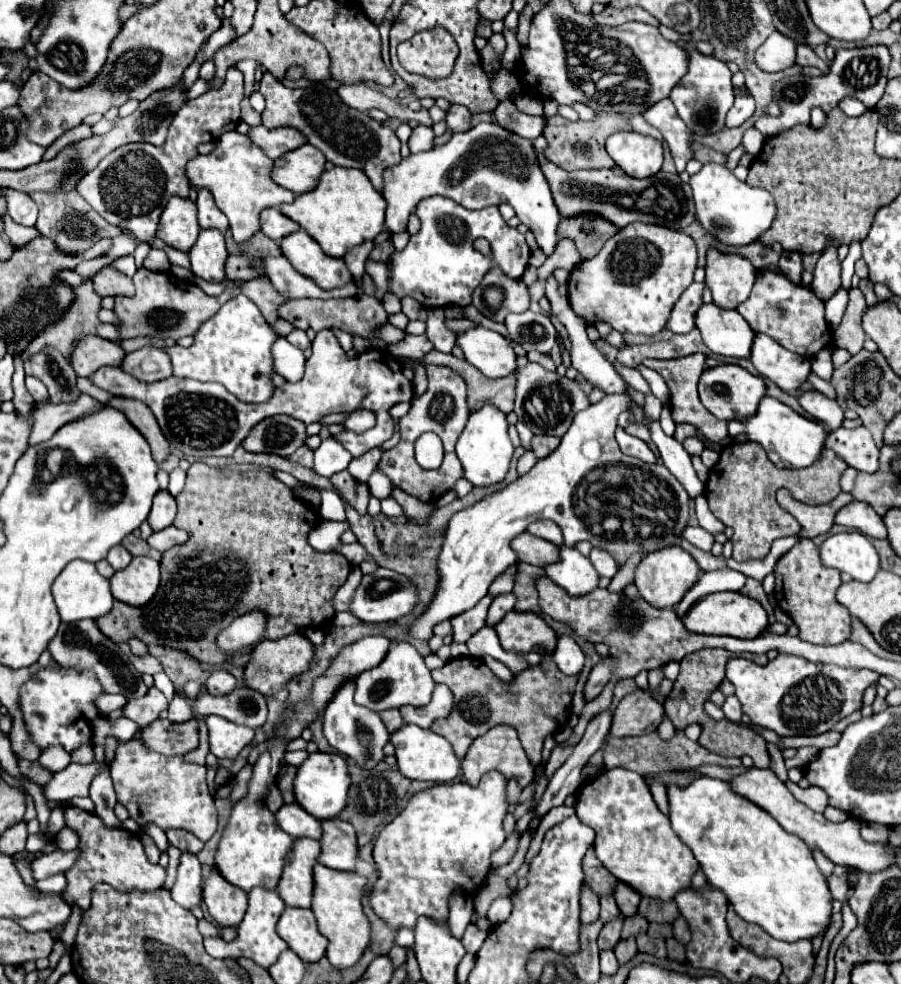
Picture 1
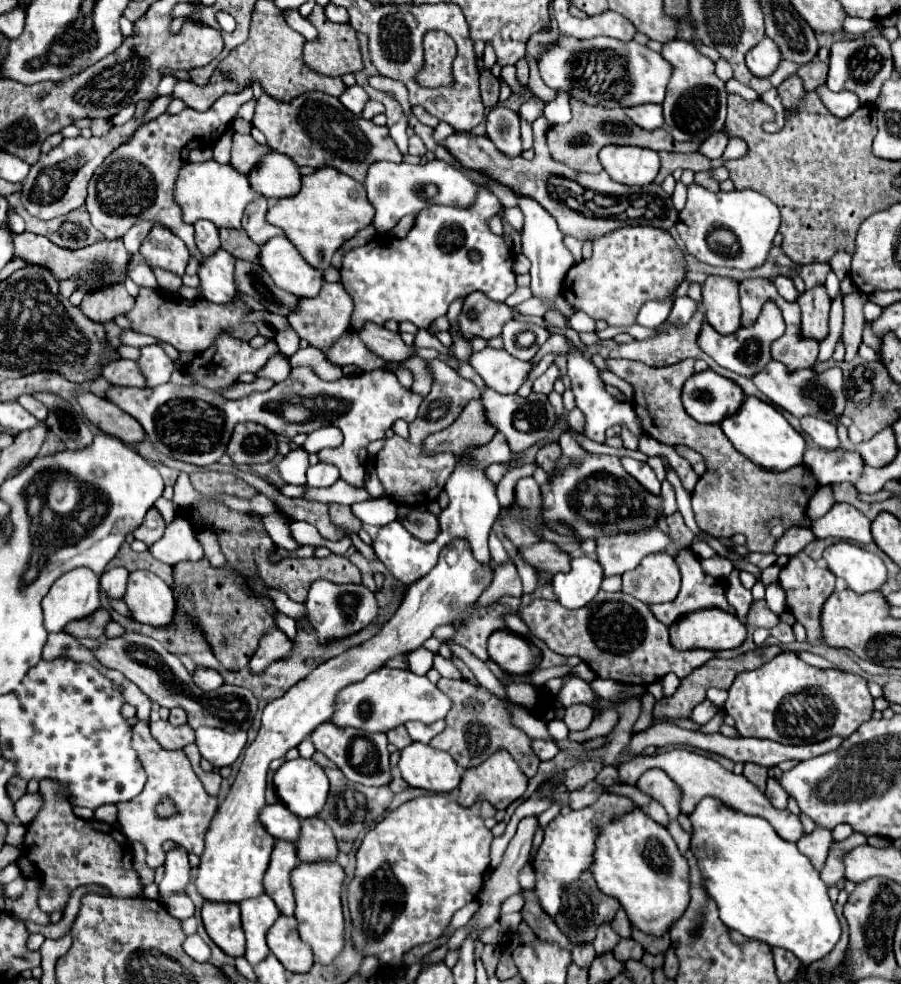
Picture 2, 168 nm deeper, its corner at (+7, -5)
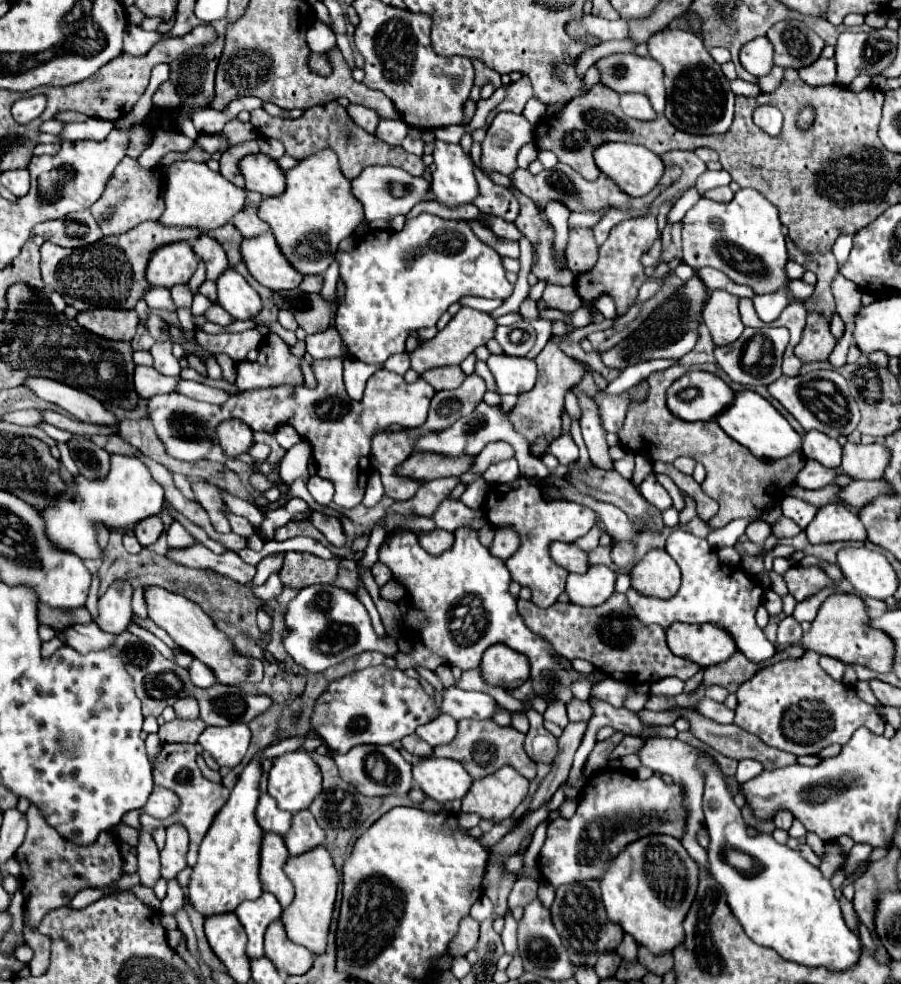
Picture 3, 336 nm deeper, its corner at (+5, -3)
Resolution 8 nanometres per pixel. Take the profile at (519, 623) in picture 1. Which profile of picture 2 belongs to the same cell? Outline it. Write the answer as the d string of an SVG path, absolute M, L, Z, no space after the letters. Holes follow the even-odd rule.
M510 630L494 632L490 636L488 656L502 668L502 672L510 676L524 676L536 670L542 660L540 650L534 644L528 644Z

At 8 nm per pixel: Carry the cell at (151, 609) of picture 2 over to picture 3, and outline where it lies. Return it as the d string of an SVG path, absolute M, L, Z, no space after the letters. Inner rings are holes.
M146 586L144 588L144 598L146 598L146 606L148 606L148 618L156 626L166 630L168 636L184 652L188 652L190 656L198 658L206 666L210 666L214 670L218 682L222 682L222 684L242 684L242 682L256 684L256 682L260 682L260 678L262 678L262 662L258 658L238 656L232 650L228 638L214 626L210 616L204 614L198 604L186 600L180 594L168 592L166 588L160 588L160 586Z

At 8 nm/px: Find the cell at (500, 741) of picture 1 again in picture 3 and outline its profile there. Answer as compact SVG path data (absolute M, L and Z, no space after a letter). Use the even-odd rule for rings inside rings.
M504 766L494 774L474 780L462 798L462 812L476 812L494 822L512 816L516 806L528 794L528 780L516 774L512 766Z

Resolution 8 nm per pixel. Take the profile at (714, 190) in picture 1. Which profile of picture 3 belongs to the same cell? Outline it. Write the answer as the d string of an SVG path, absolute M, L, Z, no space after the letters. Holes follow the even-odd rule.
M752 188L738 190L730 202L700 198L682 218L684 262L692 268L710 266L722 270L738 284L752 286L758 294L778 290L788 282L784 264L788 260L786 242L780 232L778 208Z

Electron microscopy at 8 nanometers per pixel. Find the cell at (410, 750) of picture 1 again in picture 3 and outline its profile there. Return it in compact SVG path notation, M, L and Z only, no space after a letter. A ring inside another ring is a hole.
M418 758L412 764L412 774L414 782L424 790L424 794L438 802L462 798L472 784L472 778L464 770L464 766L450 758Z

